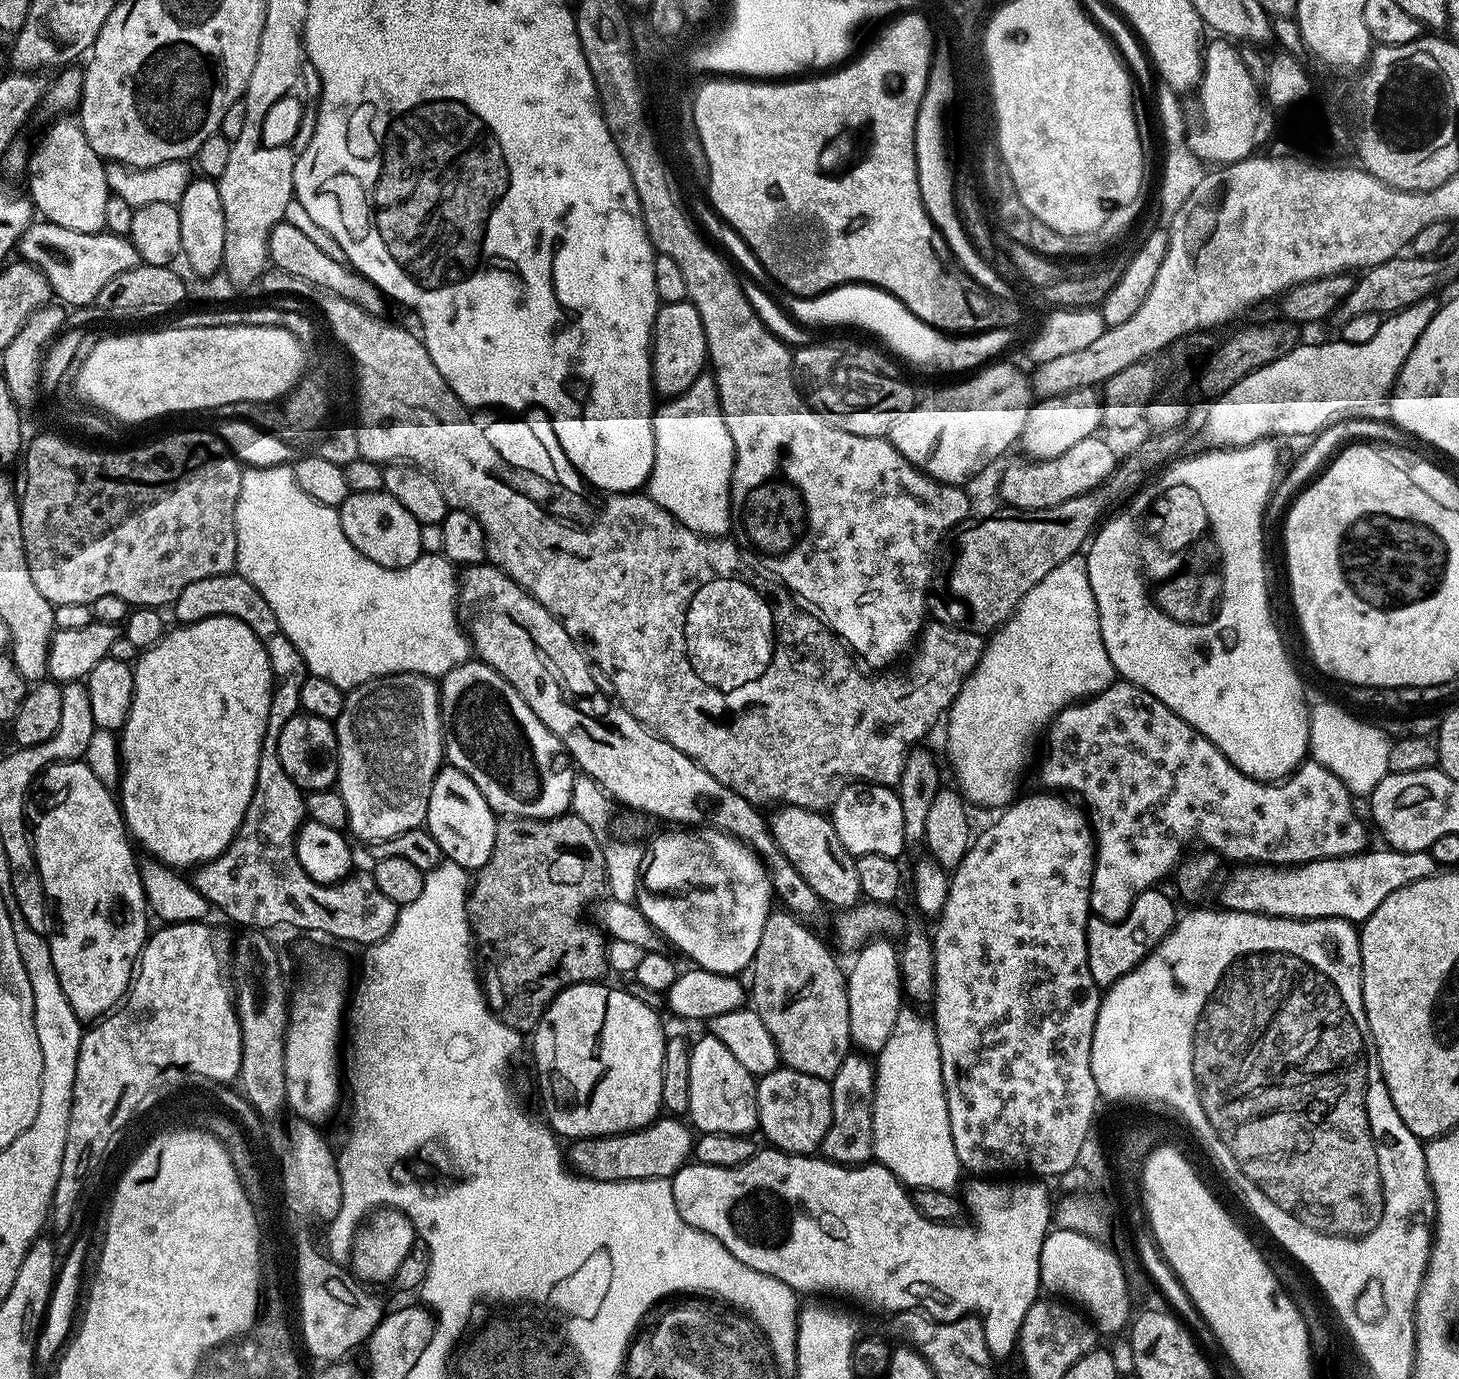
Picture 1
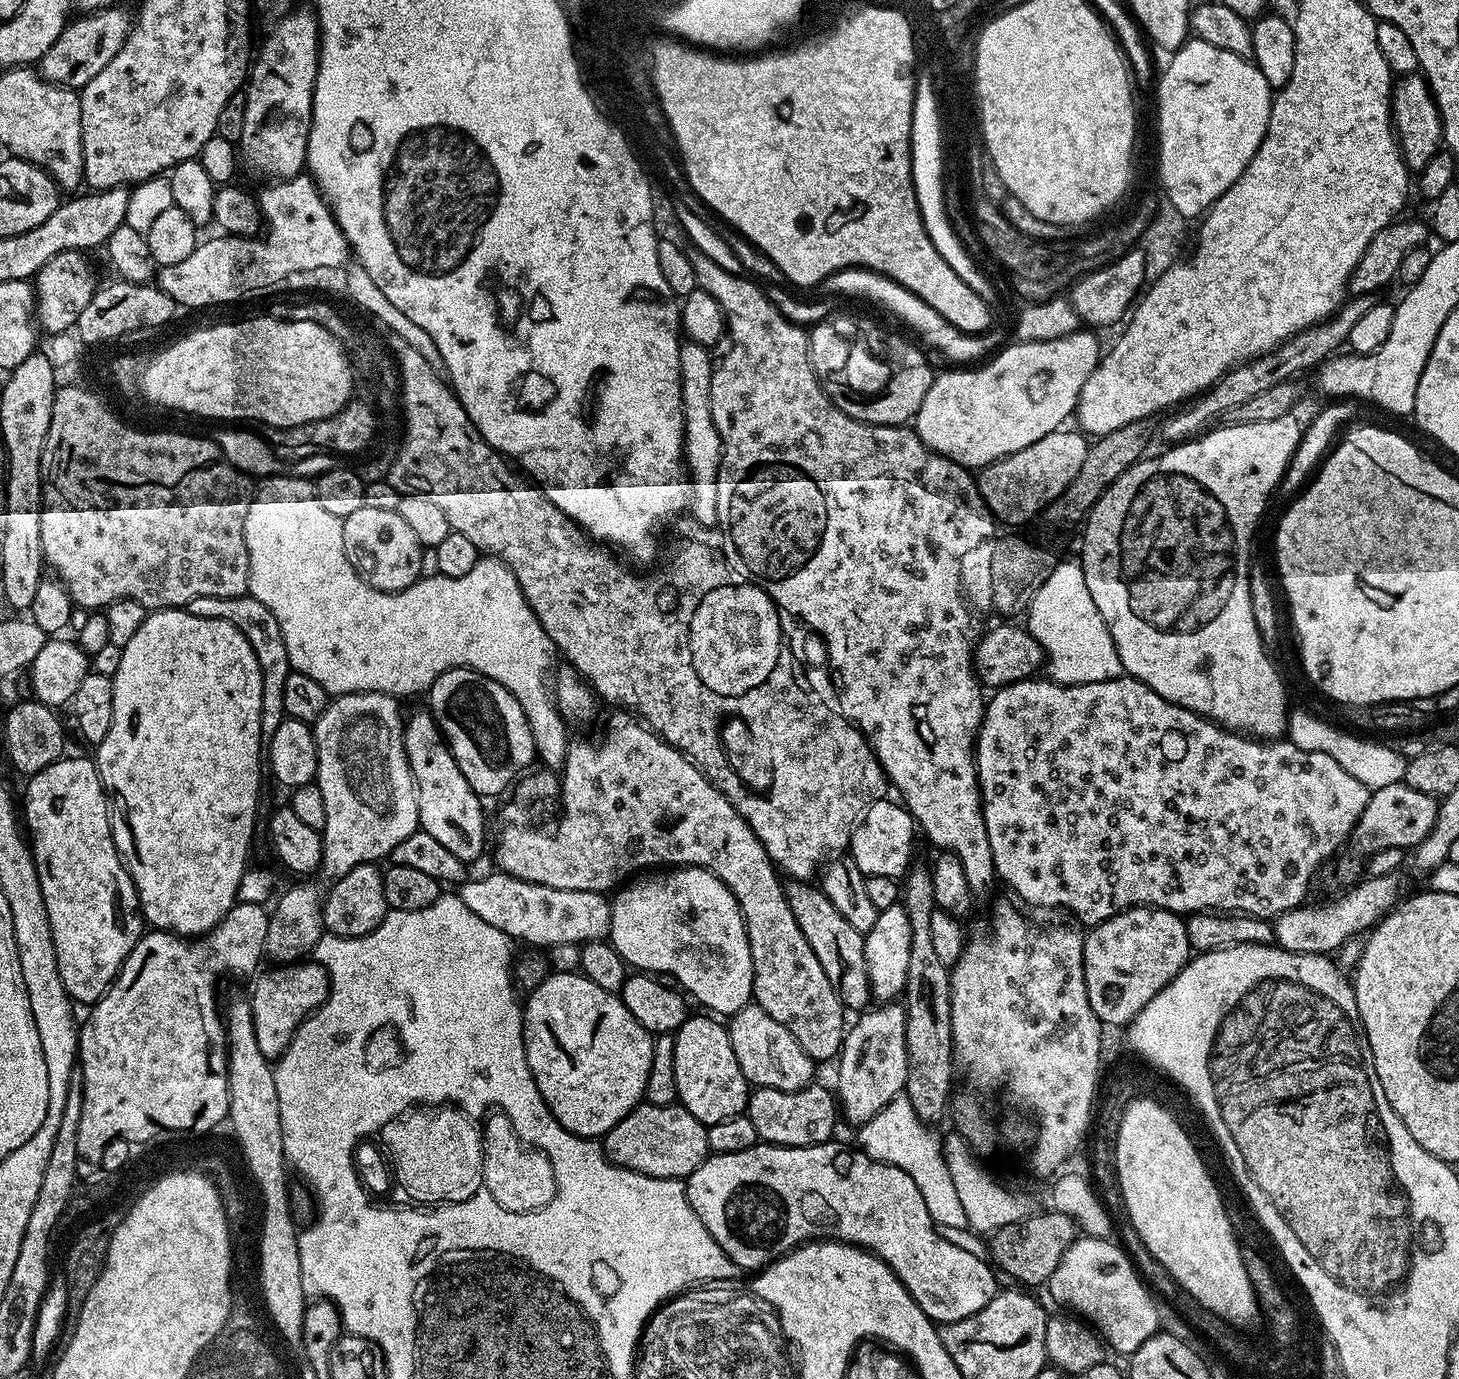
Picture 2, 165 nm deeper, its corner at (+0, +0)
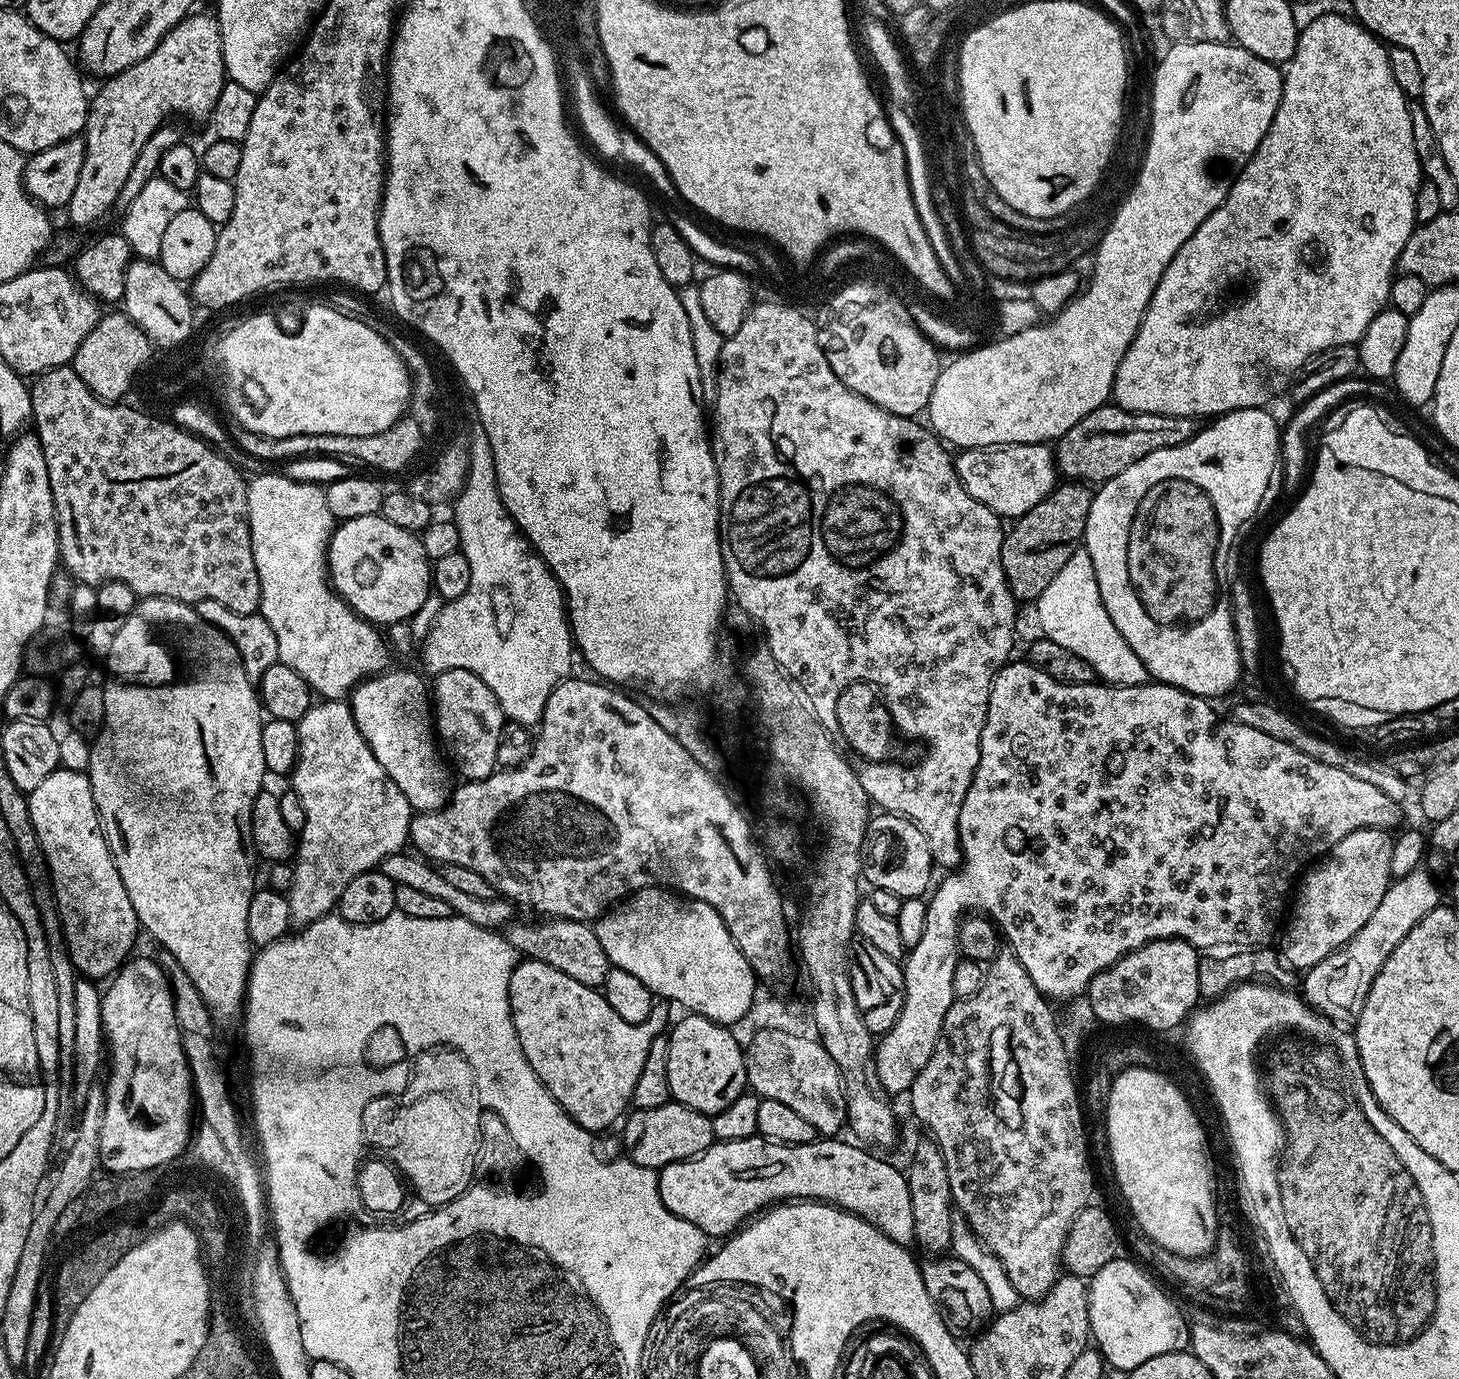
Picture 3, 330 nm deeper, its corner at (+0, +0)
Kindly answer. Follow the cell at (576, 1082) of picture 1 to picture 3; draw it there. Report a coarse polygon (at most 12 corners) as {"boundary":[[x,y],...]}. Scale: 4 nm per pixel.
{"boundary":[[524,958],[522,1054],[590,1134],[629,1111],[654,1035]]}

